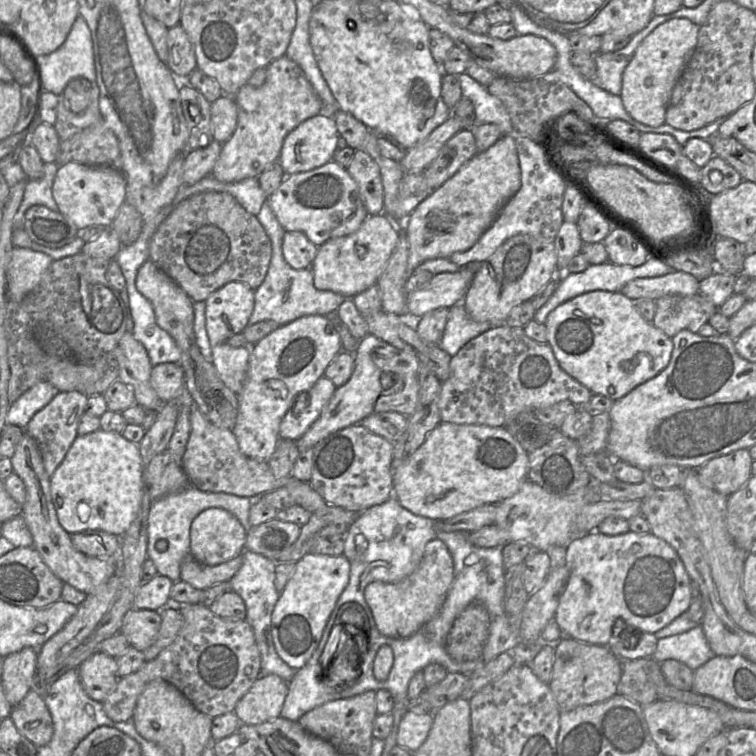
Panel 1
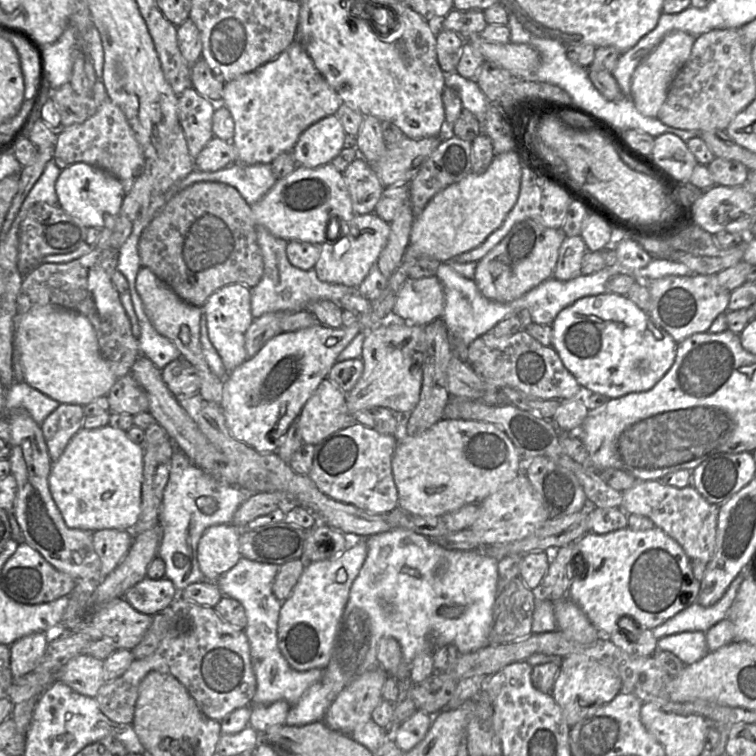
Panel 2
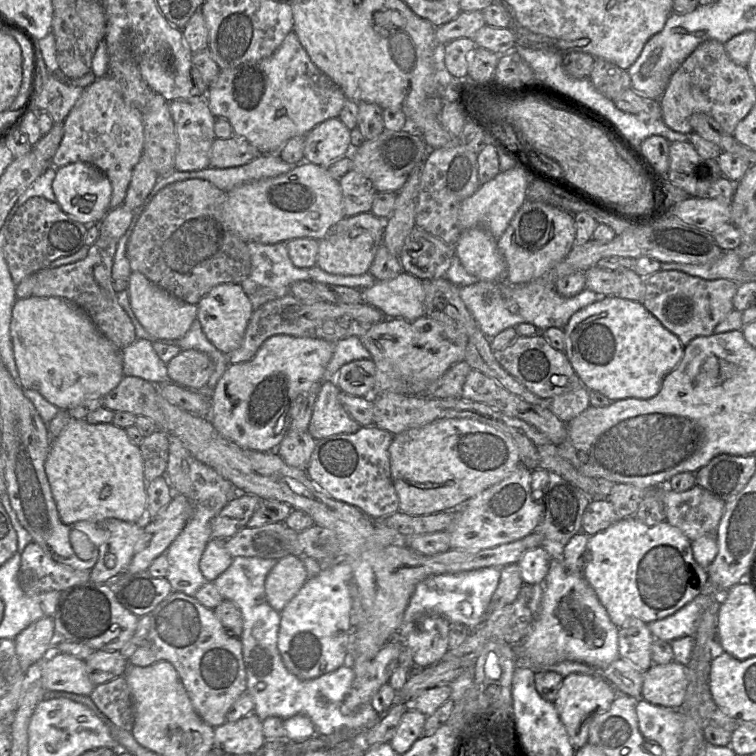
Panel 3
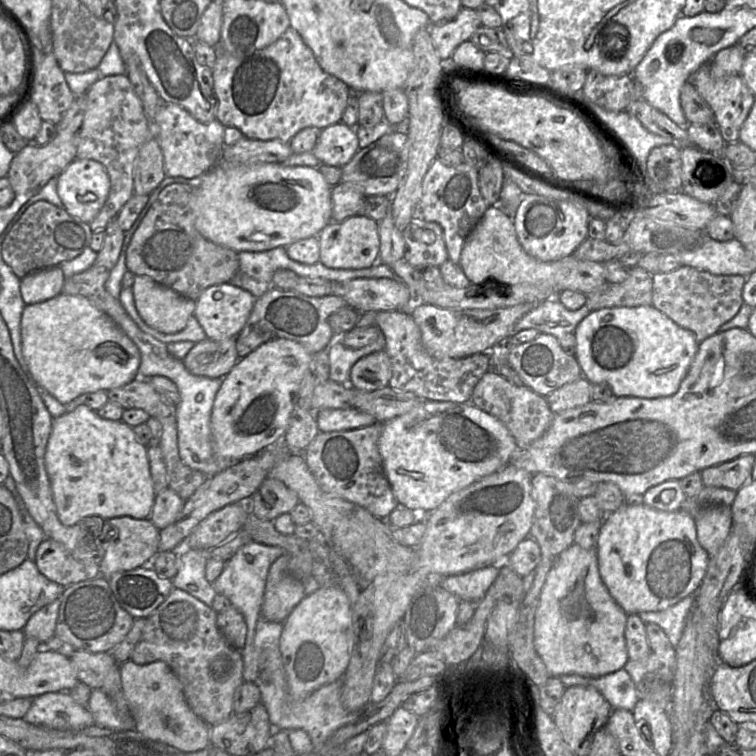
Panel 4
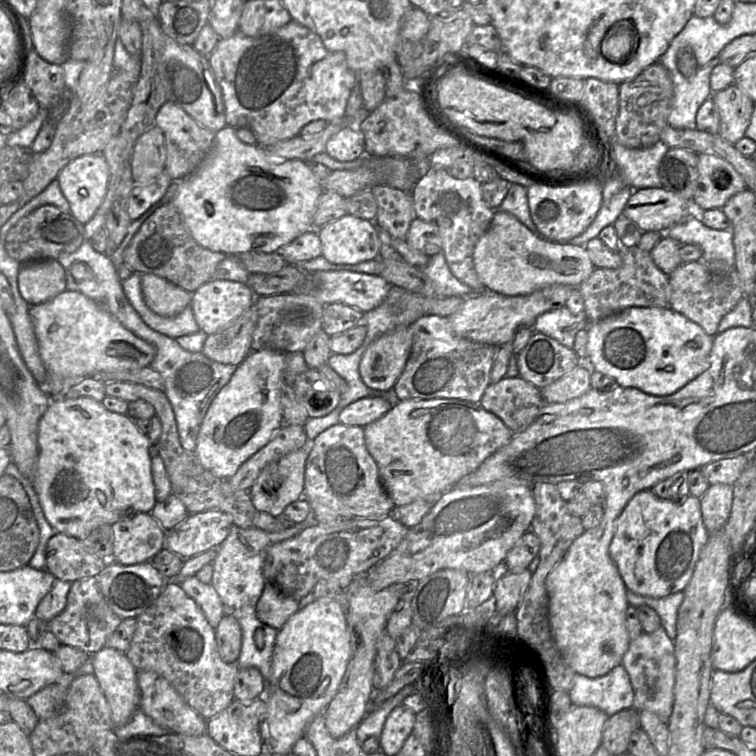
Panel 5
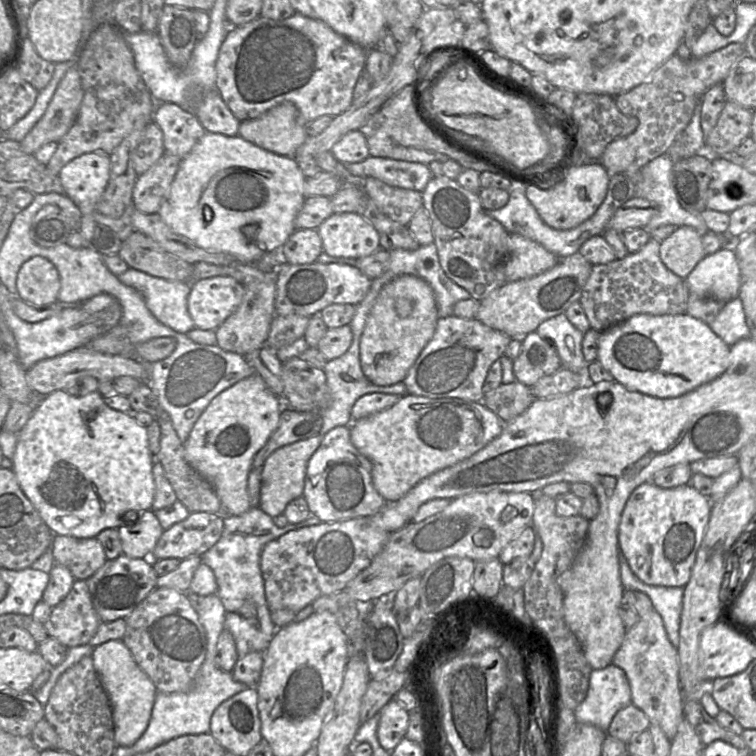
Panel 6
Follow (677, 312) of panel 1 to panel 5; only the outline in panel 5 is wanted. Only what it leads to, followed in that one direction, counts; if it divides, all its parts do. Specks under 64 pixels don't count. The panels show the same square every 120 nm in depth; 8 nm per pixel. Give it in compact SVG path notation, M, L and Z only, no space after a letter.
M703 261L683 263L669 275L670 308L700 325L715 336L720 321L742 299L745 293L734 271L714 273Z

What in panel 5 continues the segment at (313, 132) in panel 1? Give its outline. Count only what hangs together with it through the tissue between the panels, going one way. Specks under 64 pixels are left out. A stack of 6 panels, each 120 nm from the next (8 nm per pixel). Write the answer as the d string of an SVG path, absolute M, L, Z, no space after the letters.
M344 125L326 144L325 153L340 162L358 160L365 155L364 136L354 125Z

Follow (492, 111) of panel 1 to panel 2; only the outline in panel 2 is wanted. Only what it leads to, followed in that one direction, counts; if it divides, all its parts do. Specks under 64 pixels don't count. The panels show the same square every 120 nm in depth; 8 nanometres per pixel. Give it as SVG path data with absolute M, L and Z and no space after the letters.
M457 72L445 73L445 86L454 89L461 98L464 109L476 116L483 132L483 121L491 103L481 91L478 84L468 78L462 77Z

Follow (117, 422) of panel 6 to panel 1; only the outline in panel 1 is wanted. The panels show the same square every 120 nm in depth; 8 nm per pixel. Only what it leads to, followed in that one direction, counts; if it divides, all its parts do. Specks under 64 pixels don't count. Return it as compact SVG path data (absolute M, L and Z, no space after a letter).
M101 429L95 432L88 433L86 435L80 436L78 435L76 439L73 441L64 459L57 467L53 475L50 477L51 500L53 501L54 508L60 525L69 534L75 534L83 532L85 530L99 530L118 537L122 537L123 534L128 530L132 522L138 516L141 507L143 492L144 492L143 465L141 462L141 455L138 444L135 444L127 440L125 437L123 437L121 433L107 432Z

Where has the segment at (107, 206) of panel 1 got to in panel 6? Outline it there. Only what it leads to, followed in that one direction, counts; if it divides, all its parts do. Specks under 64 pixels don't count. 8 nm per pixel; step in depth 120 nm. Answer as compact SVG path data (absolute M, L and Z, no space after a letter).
M90 152L71 160L59 172L65 194L81 212L79 231L91 245L97 222L93 212L110 178L110 157L102 152Z

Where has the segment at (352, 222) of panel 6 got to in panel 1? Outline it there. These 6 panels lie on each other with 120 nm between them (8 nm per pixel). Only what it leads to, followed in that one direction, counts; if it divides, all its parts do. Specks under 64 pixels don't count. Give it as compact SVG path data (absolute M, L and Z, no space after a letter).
M385 214L368 216L356 232L329 239L318 247L310 266L315 288L352 299L377 283L398 239L398 226Z

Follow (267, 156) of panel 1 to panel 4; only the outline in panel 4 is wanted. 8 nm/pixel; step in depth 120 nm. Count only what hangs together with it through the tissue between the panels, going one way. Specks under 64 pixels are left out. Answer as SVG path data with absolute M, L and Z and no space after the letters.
M291 26L274 43L250 56L236 57L218 51L212 68L214 93L217 98L216 119L224 127L235 127L249 139L289 142L300 130L313 127L322 130L342 122L351 89L340 79L326 73L316 60L313 51L301 35Z

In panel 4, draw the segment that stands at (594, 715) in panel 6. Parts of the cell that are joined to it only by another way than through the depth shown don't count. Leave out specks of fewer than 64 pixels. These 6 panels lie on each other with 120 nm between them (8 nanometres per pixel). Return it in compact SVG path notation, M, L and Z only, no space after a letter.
M624 668L599 677L564 674L559 678L565 688L571 686L592 686L596 688L613 709L632 711L641 697L631 676Z

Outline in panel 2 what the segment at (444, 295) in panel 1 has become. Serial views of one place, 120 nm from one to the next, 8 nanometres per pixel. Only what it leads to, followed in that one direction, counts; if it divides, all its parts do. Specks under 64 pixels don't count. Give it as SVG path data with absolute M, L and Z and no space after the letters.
M437 276L408 278L399 290L393 315L420 326L442 317L445 306L443 285Z

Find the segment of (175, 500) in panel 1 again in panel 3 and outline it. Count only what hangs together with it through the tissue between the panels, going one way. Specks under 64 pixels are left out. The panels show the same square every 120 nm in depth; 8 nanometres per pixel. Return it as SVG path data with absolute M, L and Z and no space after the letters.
M170 437L169 461L165 475L174 494L182 494L192 504L192 515L182 532L166 551L169 569L166 578L173 591L194 597L207 582L200 570L200 559L212 539L212 523L220 511L240 492L214 469L195 459L177 437Z

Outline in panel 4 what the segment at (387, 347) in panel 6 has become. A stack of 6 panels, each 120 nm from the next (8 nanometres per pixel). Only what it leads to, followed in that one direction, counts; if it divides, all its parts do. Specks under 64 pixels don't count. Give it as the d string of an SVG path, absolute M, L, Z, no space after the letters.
M384 350L360 358L350 370L349 385L357 390L375 391L388 386L391 361Z

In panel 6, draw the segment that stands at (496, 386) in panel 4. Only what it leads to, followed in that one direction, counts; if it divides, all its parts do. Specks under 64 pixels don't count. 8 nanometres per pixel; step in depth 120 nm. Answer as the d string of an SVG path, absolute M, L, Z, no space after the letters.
M514 381L487 392L483 404L505 424L525 412L534 400L530 387Z

